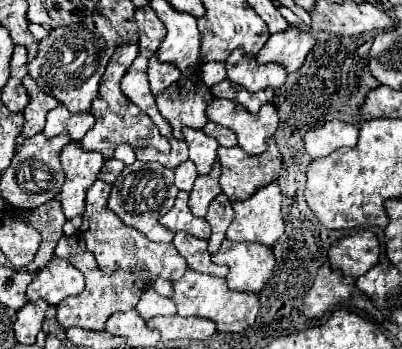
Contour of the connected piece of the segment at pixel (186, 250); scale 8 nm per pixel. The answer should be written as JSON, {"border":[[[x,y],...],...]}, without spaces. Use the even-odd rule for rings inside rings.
{"border":[[[180,231],[180,233],[174,235],[172,243],[178,249],[178,253],[188,261],[190,269],[194,269],[198,273],[208,273],[208,275],[214,275],[214,277],[226,277],[228,275],[228,267],[212,263],[206,241],[196,239],[196,237]]]}

